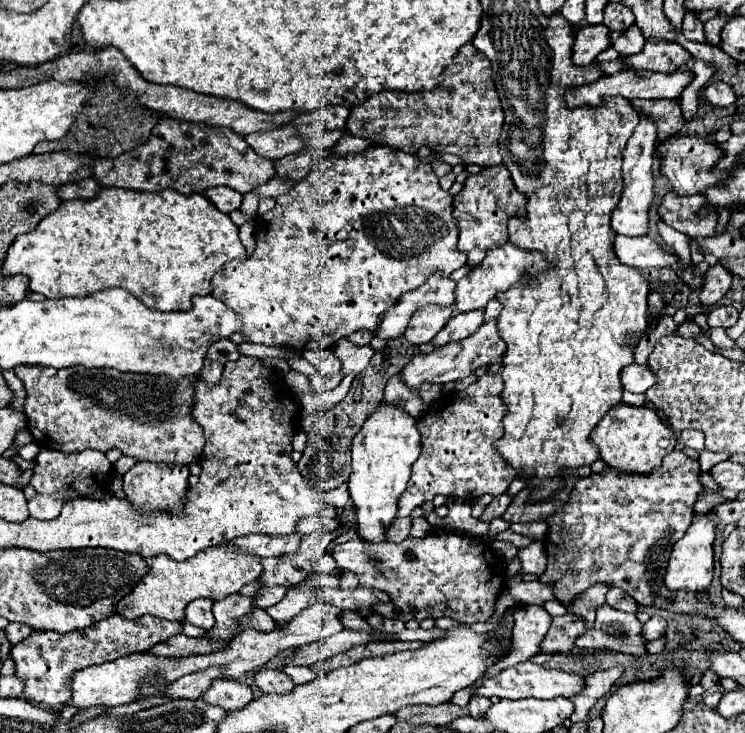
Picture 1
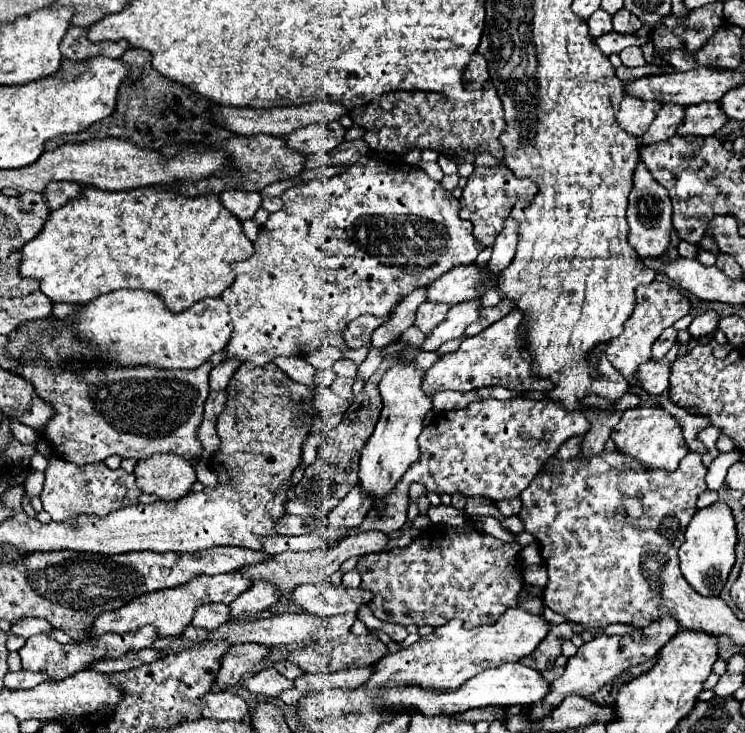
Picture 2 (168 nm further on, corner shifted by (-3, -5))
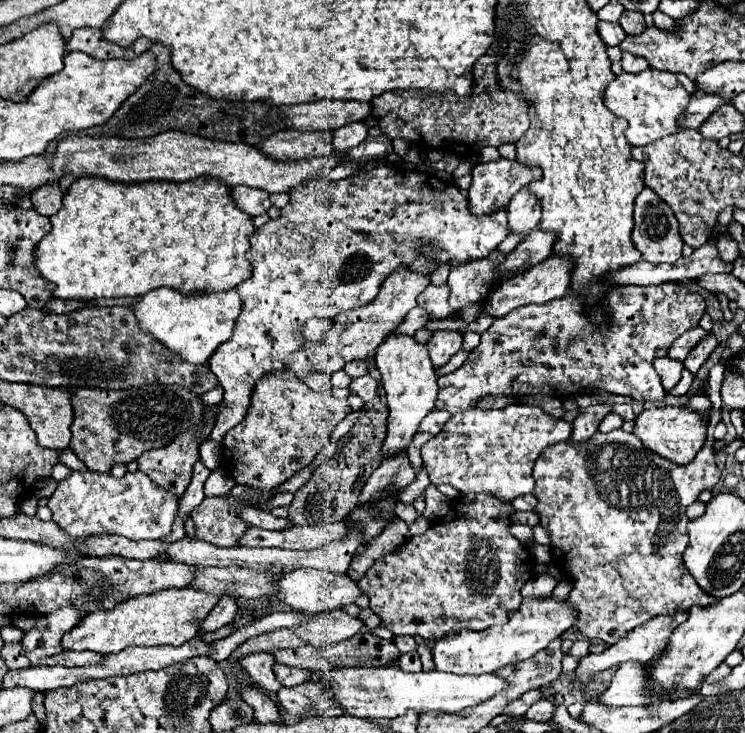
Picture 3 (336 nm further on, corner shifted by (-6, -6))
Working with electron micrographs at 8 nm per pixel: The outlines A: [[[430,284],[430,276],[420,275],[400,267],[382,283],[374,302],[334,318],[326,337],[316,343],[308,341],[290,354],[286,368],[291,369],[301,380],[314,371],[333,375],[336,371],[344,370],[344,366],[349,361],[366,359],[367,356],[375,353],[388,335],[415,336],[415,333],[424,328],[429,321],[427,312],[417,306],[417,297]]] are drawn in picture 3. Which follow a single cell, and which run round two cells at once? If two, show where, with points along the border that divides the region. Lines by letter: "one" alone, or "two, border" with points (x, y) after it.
A: two, border (416, 306), (405, 315), (393, 333)

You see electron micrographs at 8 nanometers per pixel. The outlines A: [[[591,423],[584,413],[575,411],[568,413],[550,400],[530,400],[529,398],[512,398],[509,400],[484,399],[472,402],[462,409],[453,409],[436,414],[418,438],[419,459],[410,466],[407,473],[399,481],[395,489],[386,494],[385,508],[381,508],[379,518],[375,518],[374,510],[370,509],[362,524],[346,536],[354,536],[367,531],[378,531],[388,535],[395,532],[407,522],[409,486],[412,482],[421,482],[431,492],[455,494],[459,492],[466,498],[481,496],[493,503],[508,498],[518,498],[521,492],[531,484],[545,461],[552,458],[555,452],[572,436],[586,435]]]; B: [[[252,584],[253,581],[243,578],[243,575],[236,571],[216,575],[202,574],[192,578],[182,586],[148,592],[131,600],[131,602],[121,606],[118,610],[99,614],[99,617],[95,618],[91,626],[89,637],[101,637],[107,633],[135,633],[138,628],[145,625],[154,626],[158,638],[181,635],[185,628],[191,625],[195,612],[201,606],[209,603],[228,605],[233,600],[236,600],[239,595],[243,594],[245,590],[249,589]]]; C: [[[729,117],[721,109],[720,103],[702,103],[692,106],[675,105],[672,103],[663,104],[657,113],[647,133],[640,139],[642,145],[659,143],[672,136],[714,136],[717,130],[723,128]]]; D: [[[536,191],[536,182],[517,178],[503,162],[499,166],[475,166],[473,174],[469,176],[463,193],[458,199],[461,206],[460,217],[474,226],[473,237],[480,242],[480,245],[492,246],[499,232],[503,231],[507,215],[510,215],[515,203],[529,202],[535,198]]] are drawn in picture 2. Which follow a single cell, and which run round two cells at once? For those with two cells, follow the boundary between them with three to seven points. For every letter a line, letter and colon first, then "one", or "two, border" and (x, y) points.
A: one
B: one
C: two, border (686, 106), (684, 117), (676, 127), (676, 134)
D: one

